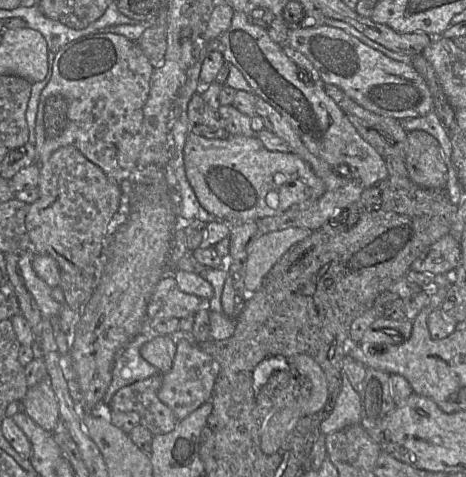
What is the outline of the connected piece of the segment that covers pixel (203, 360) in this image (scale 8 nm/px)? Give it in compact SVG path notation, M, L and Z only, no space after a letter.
M180 338L177 340L177 351L172 367L163 374L158 398L172 410L177 421L180 421L211 400L219 369L219 363L211 355L202 351L188 339Z

